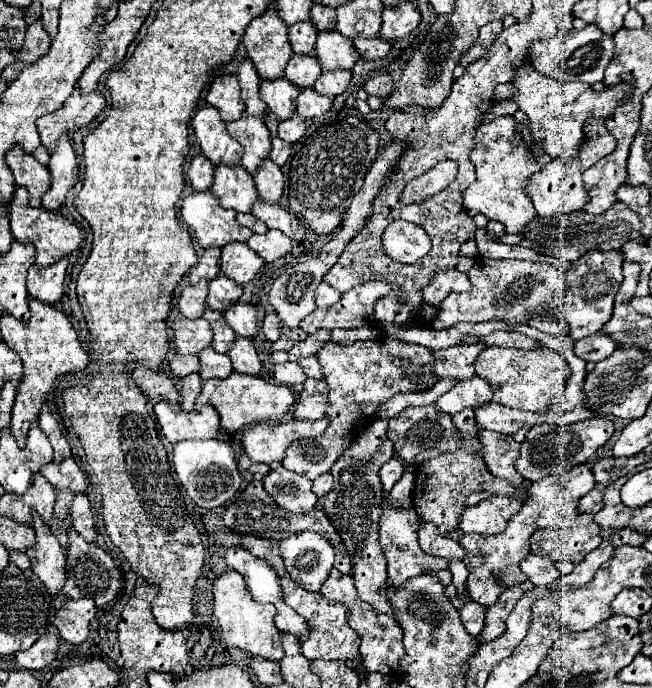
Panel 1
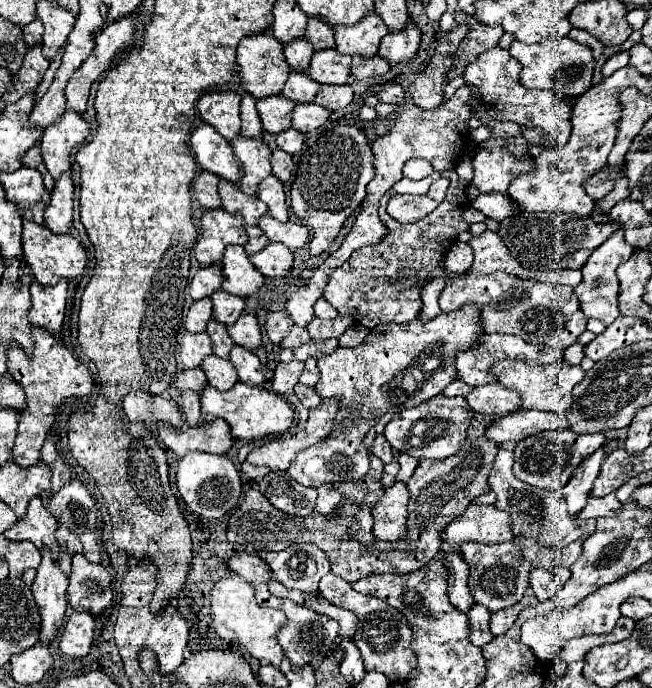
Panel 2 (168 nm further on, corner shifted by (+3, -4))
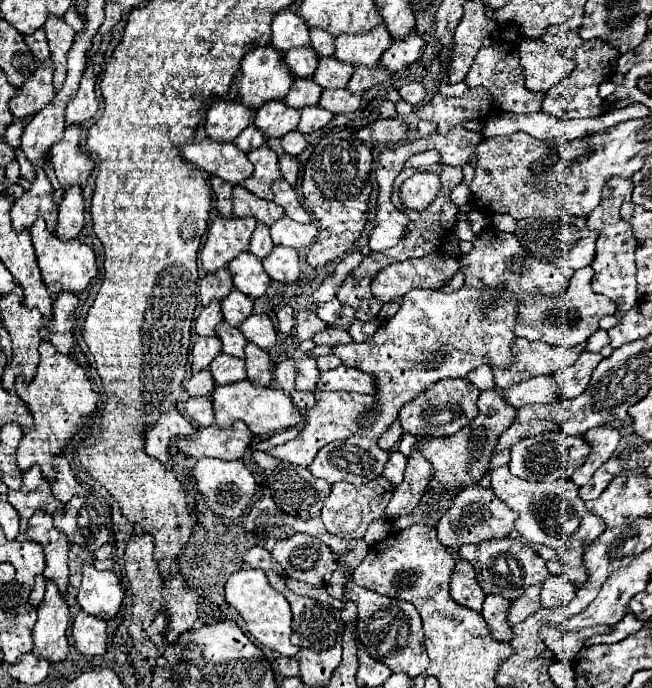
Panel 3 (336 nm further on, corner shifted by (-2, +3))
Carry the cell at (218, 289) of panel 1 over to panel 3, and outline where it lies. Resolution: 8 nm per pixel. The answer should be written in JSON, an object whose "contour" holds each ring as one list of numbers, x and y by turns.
{"contour":[[233,290,227,298,221,300,221,310,223,310,223,318,227,324,233,326,241,326,243,320,247,320,251,316,253,310,253,300,249,296,245,296,239,290]]}

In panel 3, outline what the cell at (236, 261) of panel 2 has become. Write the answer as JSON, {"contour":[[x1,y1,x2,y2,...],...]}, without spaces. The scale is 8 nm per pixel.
{"contour":[[241,252,235,260,231,260,229,272,233,276,235,288,249,298,261,298,271,282,261,260,251,252]]}

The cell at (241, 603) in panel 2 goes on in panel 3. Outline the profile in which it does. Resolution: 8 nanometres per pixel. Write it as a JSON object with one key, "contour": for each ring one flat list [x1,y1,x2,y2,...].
{"contour":[[239,570,229,576,225,584,225,600,243,616,249,634,257,644,275,650,283,656,295,656,297,648,291,644,291,608,281,592,277,592,261,570]]}

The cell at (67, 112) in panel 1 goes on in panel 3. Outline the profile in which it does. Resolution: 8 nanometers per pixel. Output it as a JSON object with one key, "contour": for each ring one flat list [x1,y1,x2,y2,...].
{"contour":[[69,126,65,130,63,140,57,142,49,152,51,166,63,190,69,190,73,184,85,186,87,178,95,168,95,162,91,160,91,156,83,154,83,150,79,148,81,146,79,134,81,134,81,126]]}

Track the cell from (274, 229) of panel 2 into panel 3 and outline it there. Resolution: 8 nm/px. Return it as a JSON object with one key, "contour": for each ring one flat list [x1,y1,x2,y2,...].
{"contour":[[289,216,277,220,271,226,271,238,273,244,277,246,289,246,295,250,301,250,305,246,309,246,317,236,317,228,309,222,309,224,299,224,295,220,291,220]]}

